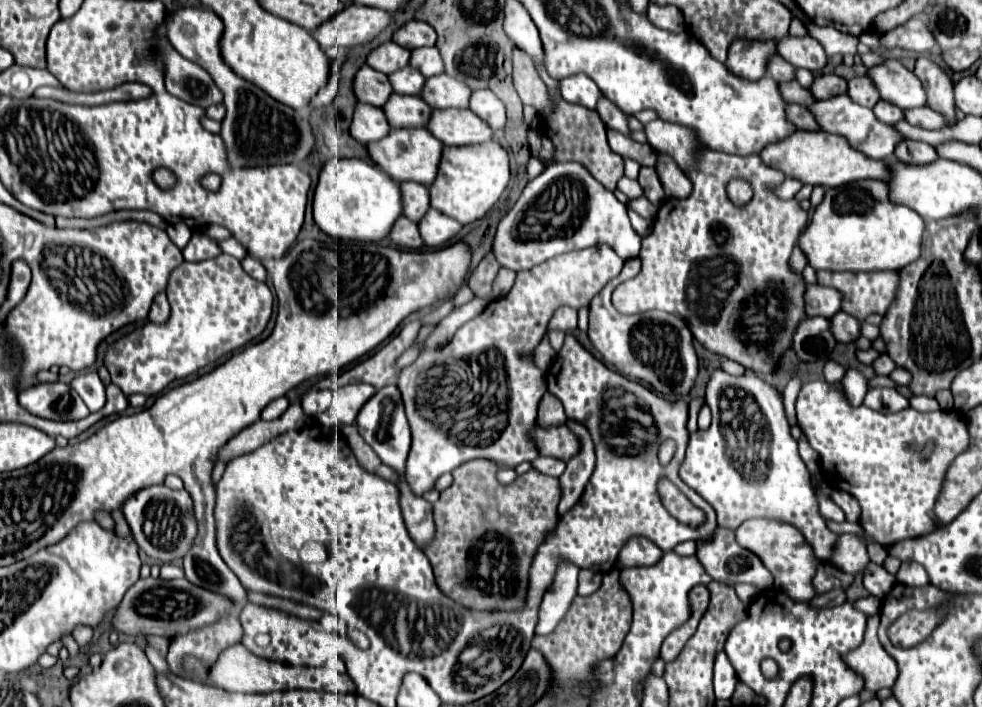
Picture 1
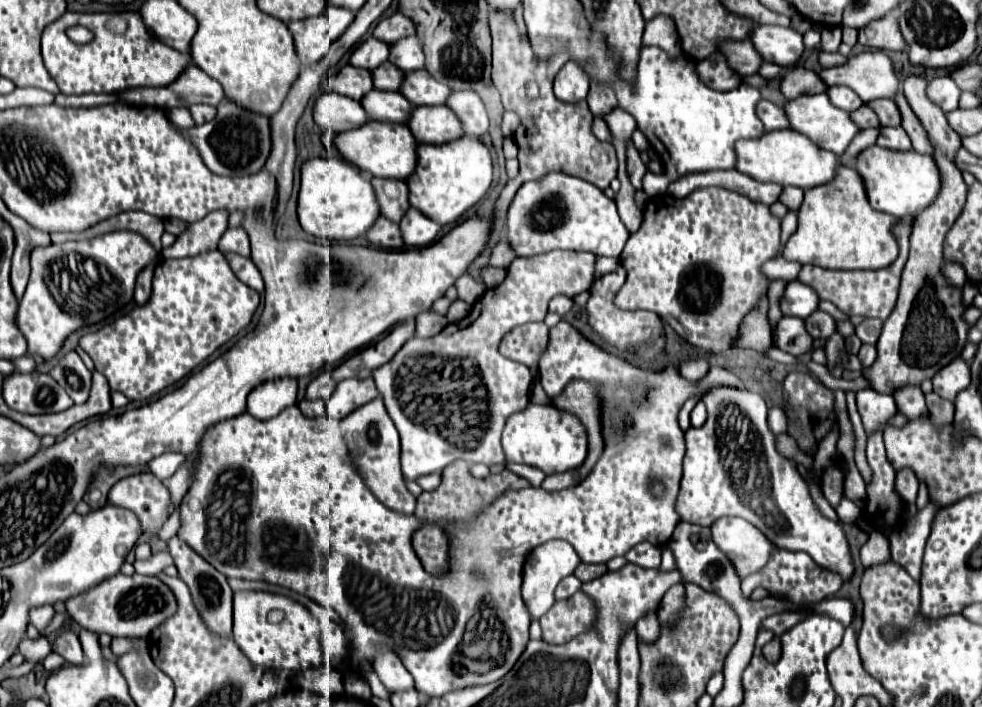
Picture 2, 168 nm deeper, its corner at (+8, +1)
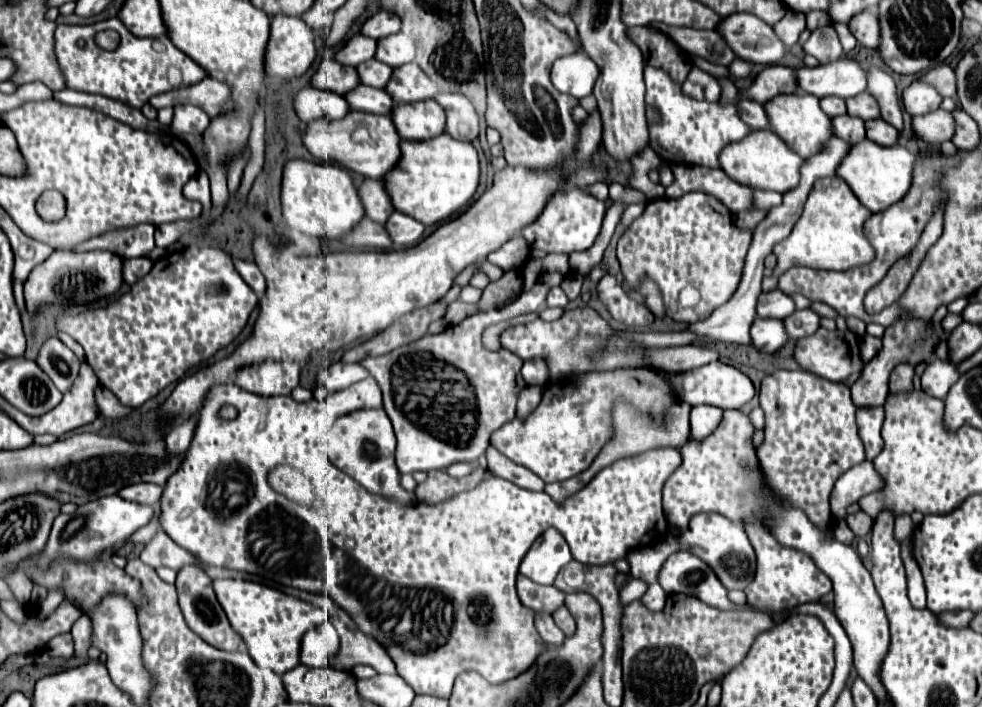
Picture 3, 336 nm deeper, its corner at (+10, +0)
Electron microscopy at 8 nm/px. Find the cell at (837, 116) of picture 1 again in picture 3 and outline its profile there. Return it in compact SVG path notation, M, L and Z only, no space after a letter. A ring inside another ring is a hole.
M808 93L798 95L778 95L778 99L772 99L764 105L766 115L770 115L770 129L792 149L798 151L804 159L810 155L822 151L822 145L832 137L832 123L830 117L820 109L818 97Z

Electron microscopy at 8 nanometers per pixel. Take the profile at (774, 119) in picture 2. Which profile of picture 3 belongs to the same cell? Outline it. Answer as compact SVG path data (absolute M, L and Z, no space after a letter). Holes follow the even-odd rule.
M742 99L742 103L738 103L738 115L742 115L742 121L752 129L768 129L766 111L756 101Z

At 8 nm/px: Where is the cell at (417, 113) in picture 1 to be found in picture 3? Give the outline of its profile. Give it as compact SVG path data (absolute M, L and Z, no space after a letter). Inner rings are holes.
M366 85L354 87L354 91L348 91L344 99L352 109L364 111L364 113L376 113L376 115L390 115L394 107L394 101L384 89L374 89Z

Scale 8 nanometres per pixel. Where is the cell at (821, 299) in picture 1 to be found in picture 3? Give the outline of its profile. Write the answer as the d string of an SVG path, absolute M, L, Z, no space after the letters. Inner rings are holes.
M780 289L762 293L758 297L758 317L774 317L774 319L784 319L794 313L794 301L782 293Z

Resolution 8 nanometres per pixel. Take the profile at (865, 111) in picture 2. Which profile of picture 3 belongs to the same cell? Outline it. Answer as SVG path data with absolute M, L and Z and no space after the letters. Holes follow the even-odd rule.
M838 115L834 117L834 137L840 139L850 139L850 143L858 143L862 139L866 139L866 129L864 129L864 121L852 115Z

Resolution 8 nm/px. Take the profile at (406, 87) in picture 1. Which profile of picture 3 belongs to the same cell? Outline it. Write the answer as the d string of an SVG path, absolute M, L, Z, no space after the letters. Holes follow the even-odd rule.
M370 59L366 63L360 63L356 67L356 71L358 71L362 85L370 85L370 87L378 87L378 89L382 89L392 75L392 67L388 67L386 63L380 63L378 59Z

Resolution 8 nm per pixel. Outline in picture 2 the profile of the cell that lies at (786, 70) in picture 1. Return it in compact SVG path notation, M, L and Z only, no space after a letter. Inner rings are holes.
M742 40L742 42L722 42L720 44L720 52L726 56L728 64L742 76L752 76L758 74L760 66L762 66L762 58L756 52L756 48L752 46L750 40Z

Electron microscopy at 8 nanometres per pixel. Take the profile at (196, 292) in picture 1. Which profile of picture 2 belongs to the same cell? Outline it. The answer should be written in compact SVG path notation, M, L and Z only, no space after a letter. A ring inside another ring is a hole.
M218 250L198 254L194 258L160 260L154 268L152 296L148 306L136 306L130 314L100 328L96 334L92 332L82 336L80 346L94 360L96 370L106 376L112 390L120 390L130 400L146 400L166 386L182 380L214 350L244 330L250 324L258 304L260 294L234 276L226 256Z

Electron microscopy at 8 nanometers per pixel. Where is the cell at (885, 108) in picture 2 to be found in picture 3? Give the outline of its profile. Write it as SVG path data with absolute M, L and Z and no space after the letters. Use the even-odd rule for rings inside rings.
M862 93L862 95L856 95L856 97L850 97L846 99L846 113L848 115L858 115L860 119L876 119L880 117L880 111L878 111L878 103L872 95L868 93Z

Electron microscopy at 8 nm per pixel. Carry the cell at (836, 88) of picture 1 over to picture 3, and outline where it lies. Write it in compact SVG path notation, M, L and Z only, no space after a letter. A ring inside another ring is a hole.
M782 65L766 67L764 71L760 71L756 75L756 79L752 81L752 85L748 89L740 91L740 95L754 99L756 103L762 103L762 105L782 93L796 93L794 69L788 69Z

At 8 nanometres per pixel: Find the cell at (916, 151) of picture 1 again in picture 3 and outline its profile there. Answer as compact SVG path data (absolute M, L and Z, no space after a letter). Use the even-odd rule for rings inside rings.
M868 119L866 121L866 135L870 141L878 145L896 145L898 143L898 131L890 127L884 119Z

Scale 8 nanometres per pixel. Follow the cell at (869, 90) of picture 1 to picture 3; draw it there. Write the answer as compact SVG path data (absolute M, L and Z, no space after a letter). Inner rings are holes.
M824 97L820 99L820 105L822 105L822 111L826 111L826 115L830 117L846 113L846 103L840 97Z

